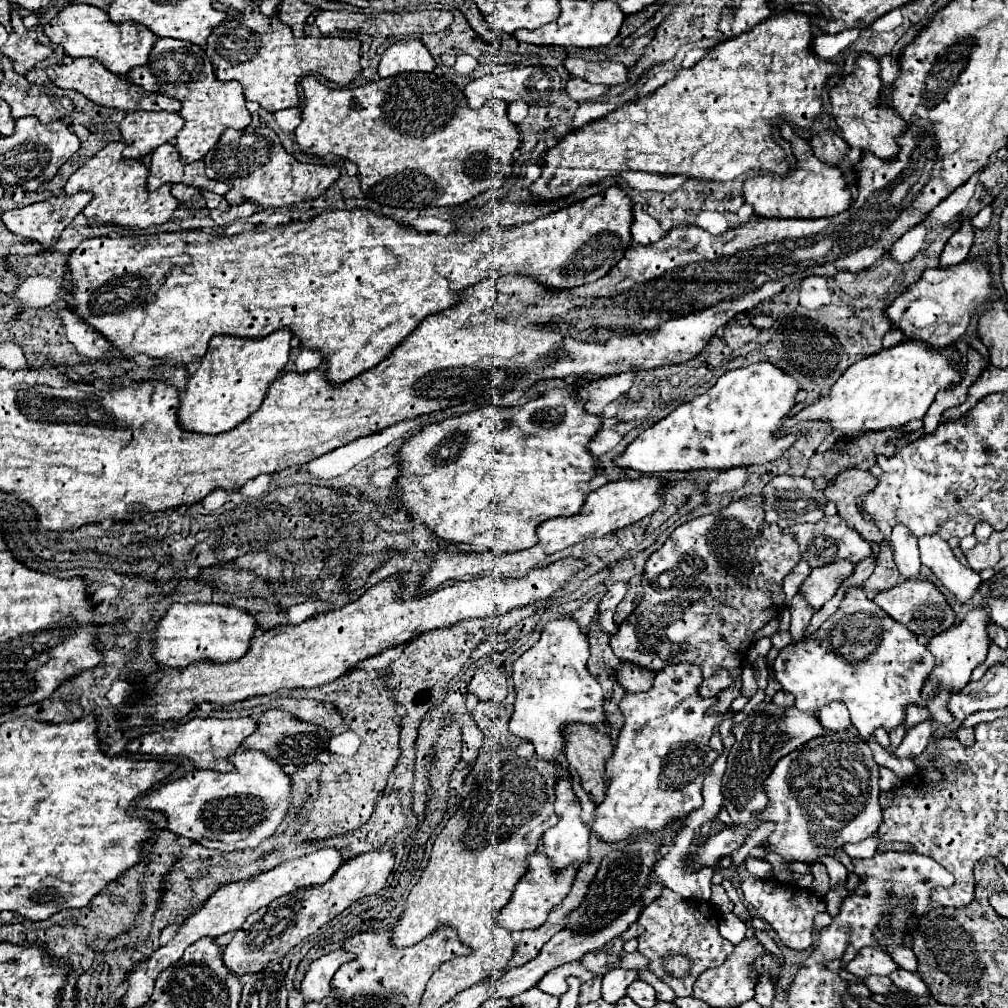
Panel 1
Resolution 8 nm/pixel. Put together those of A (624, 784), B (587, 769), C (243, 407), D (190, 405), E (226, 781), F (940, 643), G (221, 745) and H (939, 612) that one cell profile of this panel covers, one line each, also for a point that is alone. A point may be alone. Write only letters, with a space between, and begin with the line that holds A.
A
B
C D
E
F
G
H

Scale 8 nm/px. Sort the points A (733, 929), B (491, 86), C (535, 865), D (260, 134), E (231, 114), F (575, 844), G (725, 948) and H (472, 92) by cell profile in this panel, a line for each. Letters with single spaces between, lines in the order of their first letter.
A
B H
C
D
E
F
G

